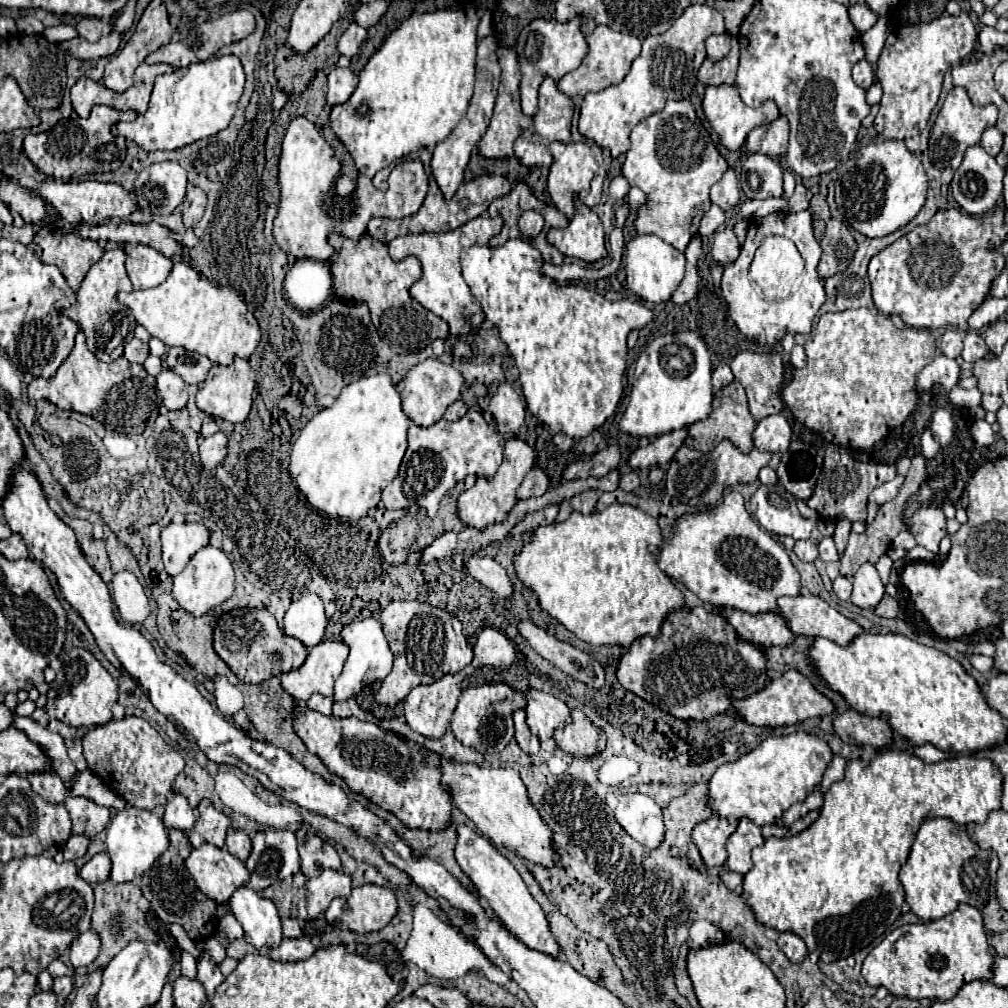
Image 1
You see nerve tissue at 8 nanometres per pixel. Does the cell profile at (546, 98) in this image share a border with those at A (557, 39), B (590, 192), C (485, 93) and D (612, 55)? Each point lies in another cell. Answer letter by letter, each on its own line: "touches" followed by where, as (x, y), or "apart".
A: touches (538, 89)
B: touches (550, 151)
C: apart
D: touches (564, 92)

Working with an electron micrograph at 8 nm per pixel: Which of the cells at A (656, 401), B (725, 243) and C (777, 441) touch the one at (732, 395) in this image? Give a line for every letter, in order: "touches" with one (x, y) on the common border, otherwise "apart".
A: touches (707, 416)
B: apart
C: touches (752, 435)

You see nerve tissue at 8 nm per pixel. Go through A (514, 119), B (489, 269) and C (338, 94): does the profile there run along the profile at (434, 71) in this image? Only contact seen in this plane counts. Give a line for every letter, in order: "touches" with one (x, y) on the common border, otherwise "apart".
A: apart
B: apart
C: touches (350, 95)

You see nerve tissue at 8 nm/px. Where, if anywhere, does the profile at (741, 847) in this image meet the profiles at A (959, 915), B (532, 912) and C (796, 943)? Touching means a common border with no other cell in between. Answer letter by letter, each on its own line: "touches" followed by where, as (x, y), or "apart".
A: apart
B: apart
C: apart

